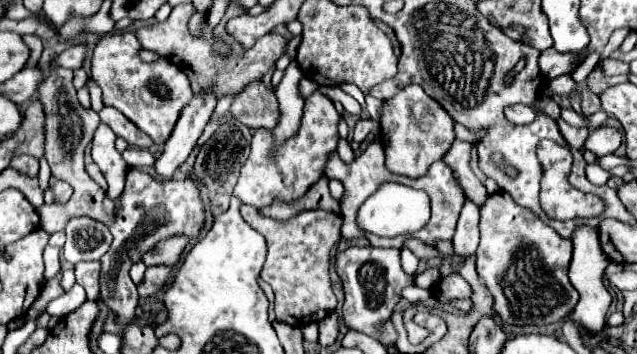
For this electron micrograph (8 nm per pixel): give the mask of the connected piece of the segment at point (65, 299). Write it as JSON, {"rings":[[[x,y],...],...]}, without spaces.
{"rings":[[[73,286],[67,293],[61,295],[49,303],[47,307],[47,313],[49,315],[57,315],[57,317],[67,317],[69,313],[73,313],[77,307],[81,307],[85,302],[85,293],[83,293],[83,287]]]}

